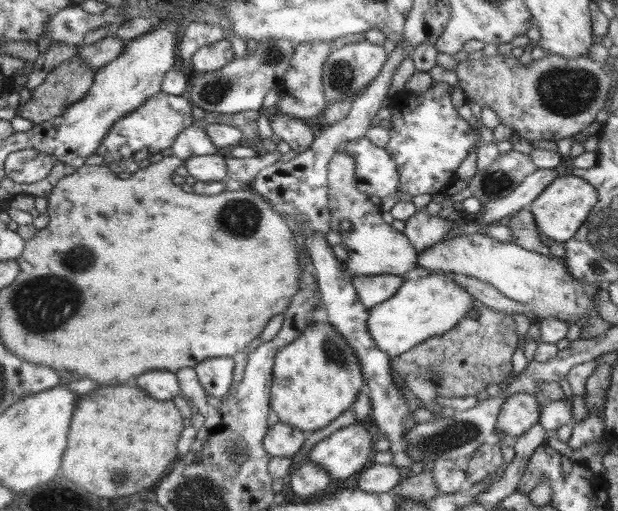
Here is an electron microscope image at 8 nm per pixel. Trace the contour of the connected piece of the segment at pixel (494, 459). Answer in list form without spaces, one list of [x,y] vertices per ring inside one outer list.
[[[483,444],[469,456],[470,462],[464,464],[471,483],[478,484],[504,465],[501,449],[497,444]]]

